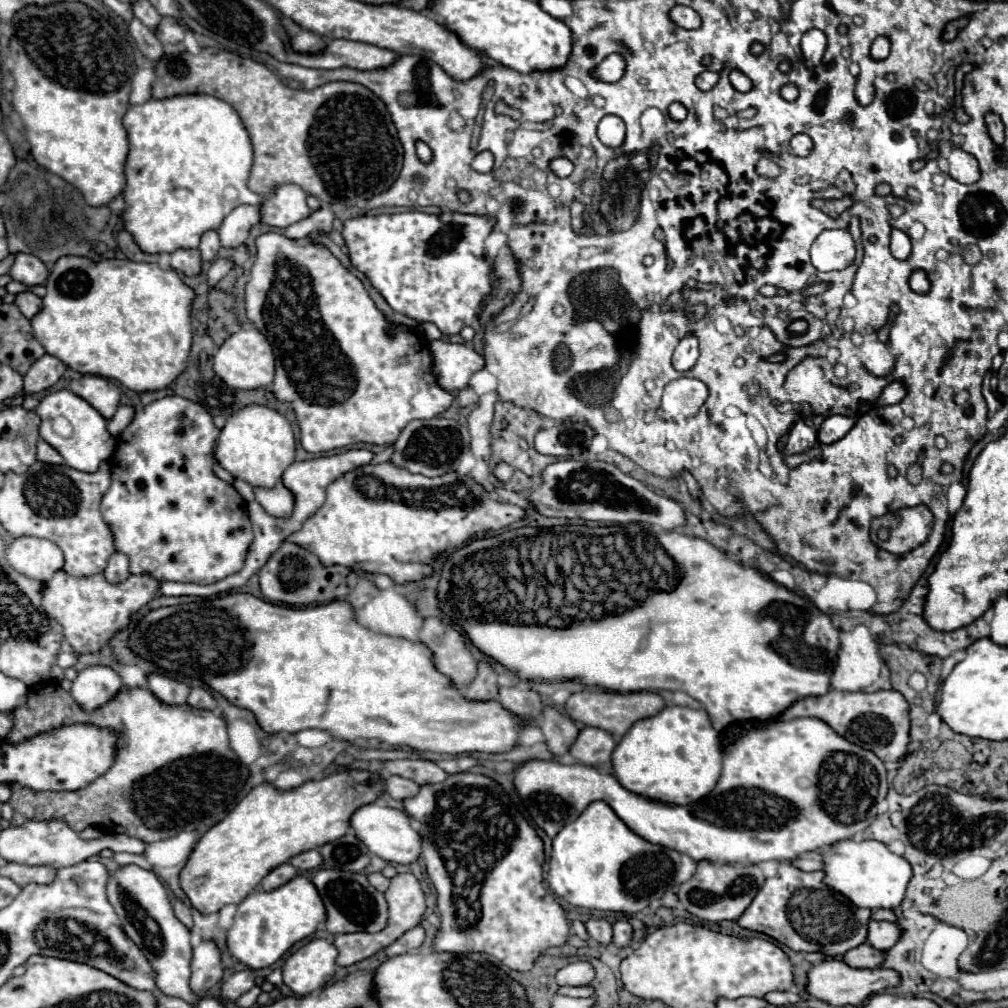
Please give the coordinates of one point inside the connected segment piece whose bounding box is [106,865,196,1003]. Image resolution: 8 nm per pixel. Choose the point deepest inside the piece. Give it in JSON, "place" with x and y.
{"place":[139,899]}

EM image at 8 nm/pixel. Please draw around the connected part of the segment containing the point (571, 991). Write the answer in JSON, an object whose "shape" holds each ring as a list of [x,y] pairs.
{"shape":[[[560,987],[558,995],[568,995],[568,997],[590,997],[594,991],[592,987]]]}

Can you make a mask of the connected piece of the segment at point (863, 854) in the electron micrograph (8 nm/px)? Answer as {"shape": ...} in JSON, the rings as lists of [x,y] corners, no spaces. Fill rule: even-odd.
{"shape":[[[838,841],[826,849],[822,863],[826,885],[854,901],[854,905],[868,909],[896,909],[902,903],[906,885],[912,877],[910,863],[904,857],[888,851],[888,847],[880,841]]]}

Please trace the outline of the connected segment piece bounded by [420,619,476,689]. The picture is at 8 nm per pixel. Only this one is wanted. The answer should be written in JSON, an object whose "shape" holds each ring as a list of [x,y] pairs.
{"shape":[[[426,619],[420,629],[420,643],[434,655],[434,667],[450,679],[456,689],[470,685],[476,673],[476,661],[464,645],[462,633],[444,625],[440,619]]]}

